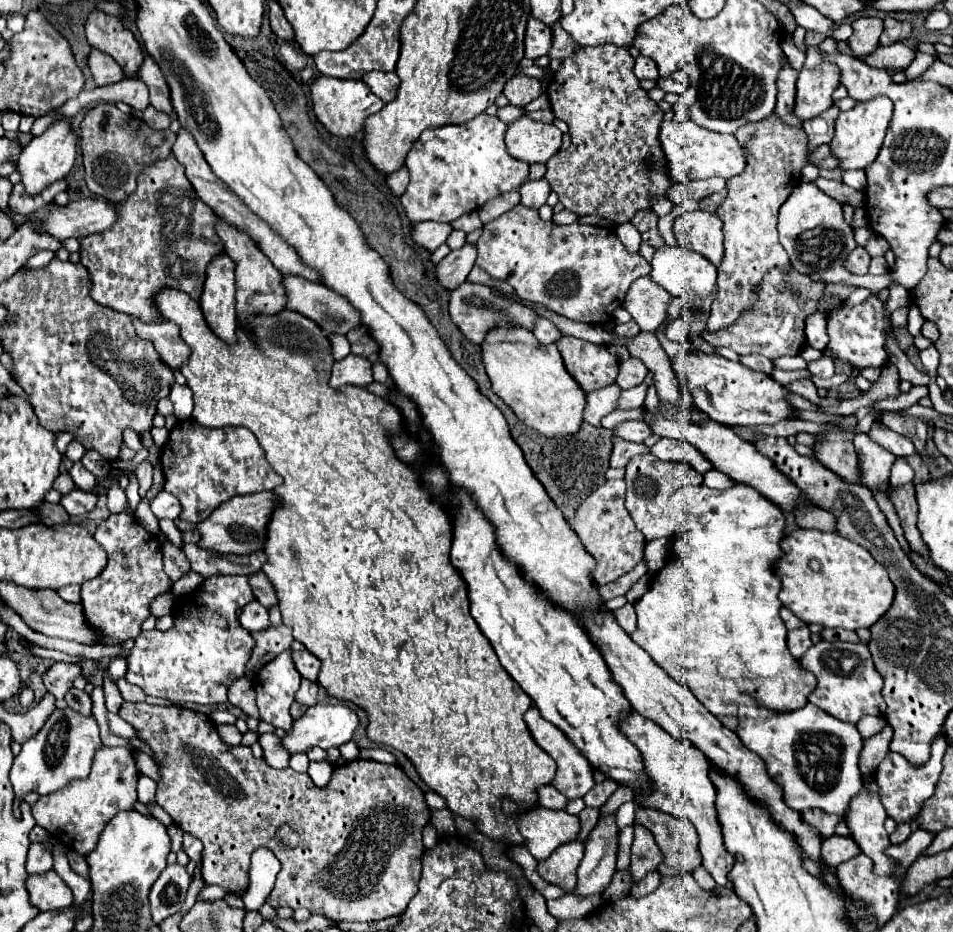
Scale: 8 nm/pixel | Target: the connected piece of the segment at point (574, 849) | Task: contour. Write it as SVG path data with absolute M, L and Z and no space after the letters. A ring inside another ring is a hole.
M574 839L560 845L548 859L538 861L540 875L564 875L564 891L570 893L576 887L576 869L584 857L584 845Z

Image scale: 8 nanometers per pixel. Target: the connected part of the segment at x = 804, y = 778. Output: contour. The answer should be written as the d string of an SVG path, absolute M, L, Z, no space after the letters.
M744 693L738 703L736 735L744 747L764 759L768 775L782 787L786 805L798 813L804 809L822 809L844 819L850 801L864 787L858 767L864 739L856 725L838 721L812 703L790 713L778 713L760 707L752 695Z

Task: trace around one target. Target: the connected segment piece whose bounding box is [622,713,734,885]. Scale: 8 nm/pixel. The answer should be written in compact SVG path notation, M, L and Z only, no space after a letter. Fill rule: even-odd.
M638 713L630 715L630 719L622 723L622 731L642 751L644 767L654 785L654 791L650 795L634 795L634 801L642 807L654 807L658 811L690 821L700 837L700 853L704 859L702 865L714 877L716 885L728 885L726 875L732 869L734 859L724 849L722 831L716 821L716 809L714 809L716 789L708 777L708 759L696 747L692 747L692 743L684 739L676 741L658 723L652 723L650 719L644 719Z

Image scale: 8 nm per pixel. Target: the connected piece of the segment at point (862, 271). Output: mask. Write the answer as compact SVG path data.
M856 247L846 259L846 269L856 275L866 275L870 261L872 261L872 257L868 255L868 251L864 247Z

